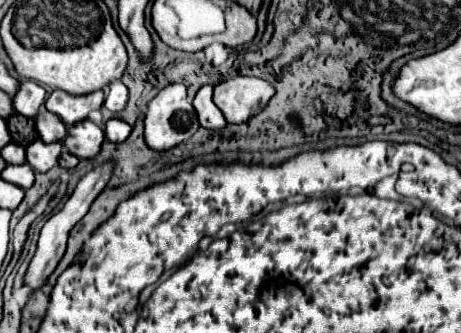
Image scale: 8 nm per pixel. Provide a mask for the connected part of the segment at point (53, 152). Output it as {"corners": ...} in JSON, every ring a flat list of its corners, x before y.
{"corners":[[35,139,31,145,25,147,25,159,35,171,49,171,51,167,57,165,57,159,61,155,61,141,55,143,43,143,41,139]]}

